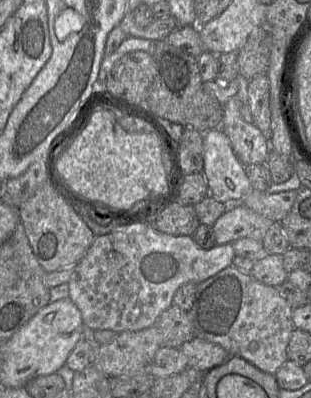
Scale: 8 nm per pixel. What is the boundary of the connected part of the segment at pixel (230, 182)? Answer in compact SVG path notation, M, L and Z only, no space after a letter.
M221 128L205 132L203 149L203 174L209 193L225 204L243 201L253 187L226 133Z

